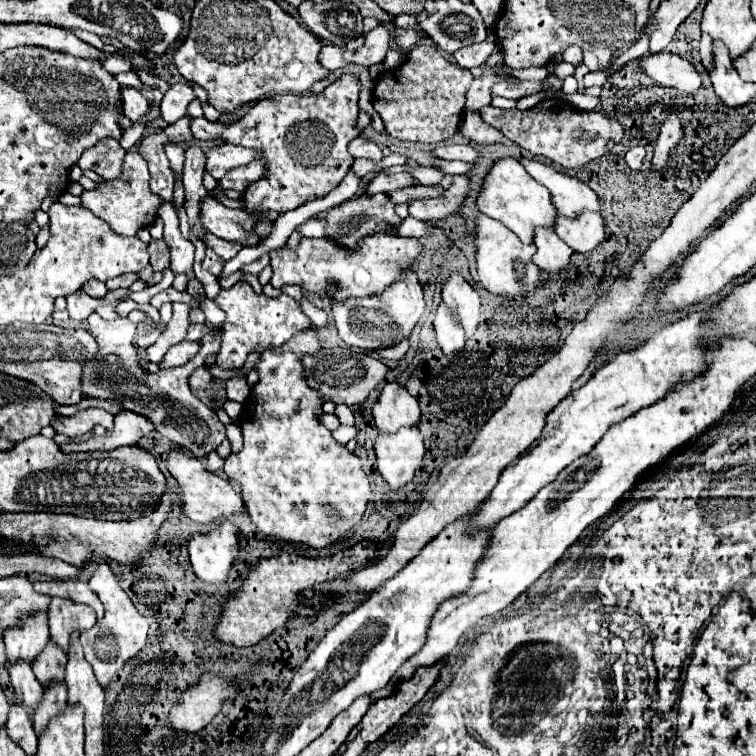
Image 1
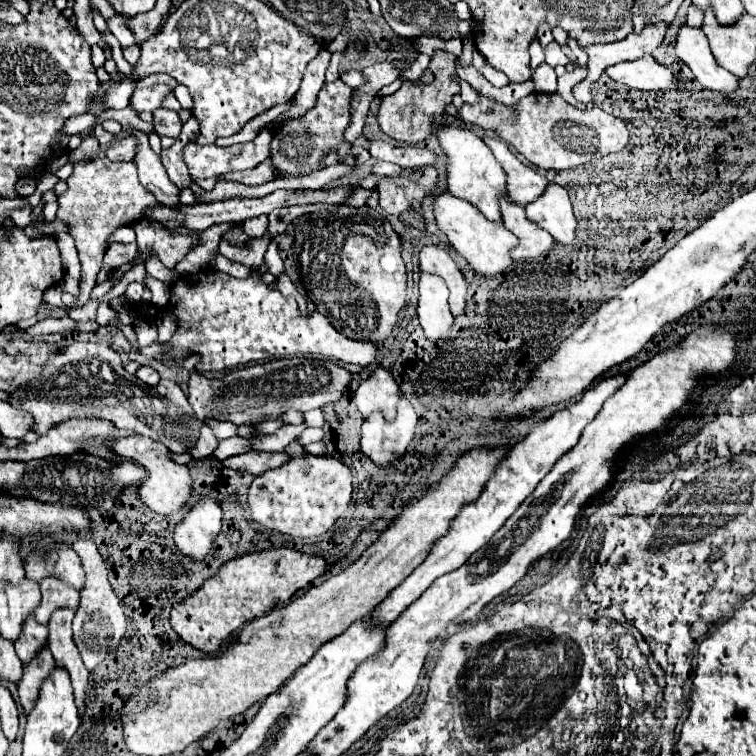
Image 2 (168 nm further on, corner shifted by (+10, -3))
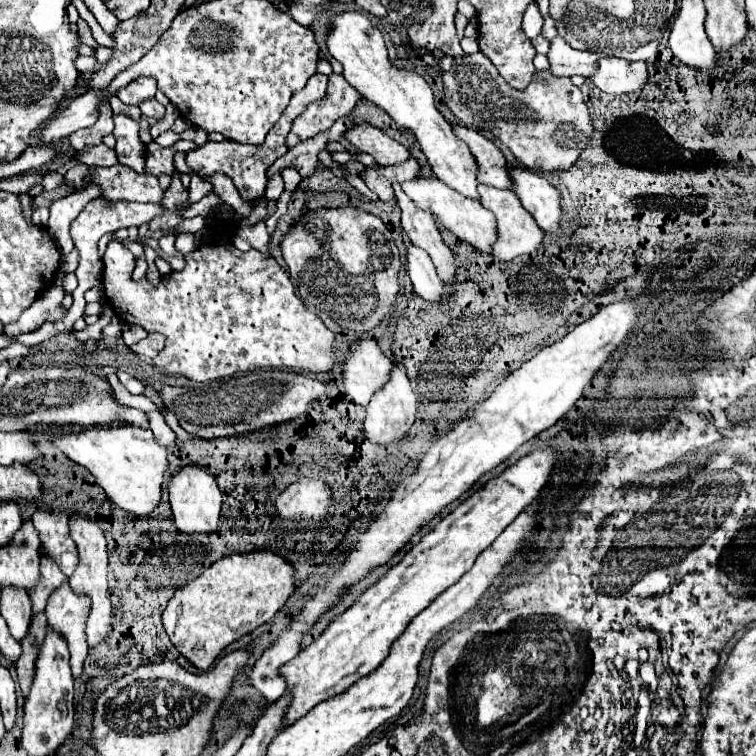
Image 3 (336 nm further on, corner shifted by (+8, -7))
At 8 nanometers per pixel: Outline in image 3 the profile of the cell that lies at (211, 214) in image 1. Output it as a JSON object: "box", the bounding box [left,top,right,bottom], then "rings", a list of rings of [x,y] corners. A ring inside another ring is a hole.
{"box":[113,115,145,173],"rings":[[[113,115],[115,121],[115,139],[117,139],[117,159],[121,165],[127,165],[143,173],[145,165],[145,145],[139,139],[139,123],[127,115]]]}

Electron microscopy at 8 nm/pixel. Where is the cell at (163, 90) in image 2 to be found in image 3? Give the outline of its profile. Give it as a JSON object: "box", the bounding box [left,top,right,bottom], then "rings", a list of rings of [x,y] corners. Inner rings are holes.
{"box":[117,77,157,105],"rings":[[[139,77],[133,79],[127,87],[121,87],[117,91],[117,97],[125,103],[125,105],[139,105],[141,101],[147,101],[151,97],[155,97],[157,91],[157,83],[151,77]]]}

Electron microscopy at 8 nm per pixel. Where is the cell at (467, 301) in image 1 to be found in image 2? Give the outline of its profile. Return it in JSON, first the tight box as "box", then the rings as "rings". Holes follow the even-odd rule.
{"box":[419,245,467,315],"rings":[[[427,245],[419,253],[419,263],[421,263],[421,269],[423,271],[427,271],[431,275],[439,275],[447,283],[447,287],[451,291],[451,297],[449,297],[451,313],[453,315],[459,315],[459,311],[465,309],[467,283],[463,279],[461,269],[453,261],[453,257],[443,247]]]}

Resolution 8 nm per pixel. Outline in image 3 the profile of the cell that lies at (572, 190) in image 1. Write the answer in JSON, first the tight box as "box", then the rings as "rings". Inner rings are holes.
{"box":[451,123,513,189],"rings":[[[451,123],[451,127],[455,135],[471,147],[471,153],[475,155],[475,163],[477,163],[479,183],[491,185],[497,189],[511,189],[513,181],[509,177],[509,167],[501,149],[481,133],[473,131],[471,127],[463,127],[457,123]]]}

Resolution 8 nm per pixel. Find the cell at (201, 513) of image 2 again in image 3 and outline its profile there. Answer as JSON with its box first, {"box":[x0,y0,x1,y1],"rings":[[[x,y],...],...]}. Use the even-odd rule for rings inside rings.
{"box":[169,465,221,533],"rings":[[[183,465],[169,479],[169,503],[173,509],[175,525],[181,533],[207,533],[213,531],[219,523],[221,513],[221,491],[215,483],[215,477],[201,465]]]}

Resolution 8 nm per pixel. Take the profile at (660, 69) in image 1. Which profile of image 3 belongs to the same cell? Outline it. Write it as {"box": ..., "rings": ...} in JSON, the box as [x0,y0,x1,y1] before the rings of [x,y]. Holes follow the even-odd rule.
{"box":[589,57,647,95],"rings":[[[603,57],[597,63],[595,75],[589,81],[611,95],[637,93],[647,83],[647,67],[643,61],[627,61],[617,57]]]}

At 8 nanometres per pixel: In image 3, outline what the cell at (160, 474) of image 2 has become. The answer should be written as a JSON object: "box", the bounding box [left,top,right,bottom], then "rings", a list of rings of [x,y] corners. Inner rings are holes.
{"box":[49,425,167,515],"rings":[[[137,425],[91,427],[79,433],[53,433],[49,441],[71,461],[85,467],[117,507],[135,515],[145,515],[159,505],[161,483],[167,471],[167,453],[157,445],[149,429]]]}

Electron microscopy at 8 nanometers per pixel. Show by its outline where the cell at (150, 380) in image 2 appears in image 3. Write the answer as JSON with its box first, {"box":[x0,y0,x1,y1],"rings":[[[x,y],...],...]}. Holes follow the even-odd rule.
{"box":[117,371,145,395],"rings":[[[117,371],[117,377],[119,377],[121,385],[123,385],[129,393],[133,393],[133,395],[141,395],[141,393],[145,391],[145,385],[143,385],[141,379],[137,379],[137,377],[129,375],[129,373],[123,373],[123,371]]]}

